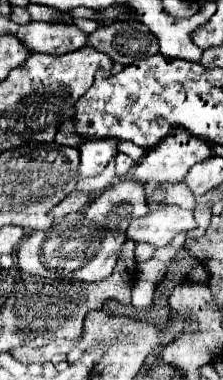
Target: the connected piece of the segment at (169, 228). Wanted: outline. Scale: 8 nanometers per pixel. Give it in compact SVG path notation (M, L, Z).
M167 205L157 211L147 213L145 217L133 219L125 231L127 239L135 243L149 243L153 247L165 247L177 233L195 229L193 211L181 209L177 205Z

